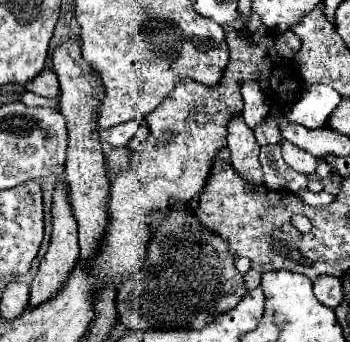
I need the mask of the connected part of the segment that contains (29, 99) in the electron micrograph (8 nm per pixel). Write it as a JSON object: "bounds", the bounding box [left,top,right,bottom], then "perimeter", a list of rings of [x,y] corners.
{"bounds":[20,93,58,107],"perimeter":[[[22,93],[22,97],[20,97],[20,101],[24,103],[24,105],[30,105],[30,107],[34,107],[34,105],[44,105],[44,107],[58,107],[58,99],[50,99],[50,97],[38,97],[38,95],[34,95],[34,93]]]}

